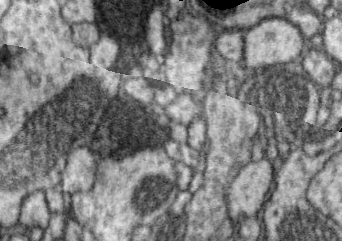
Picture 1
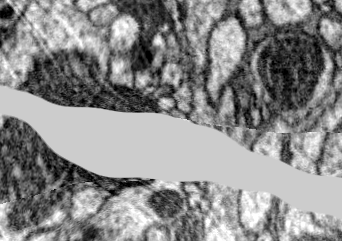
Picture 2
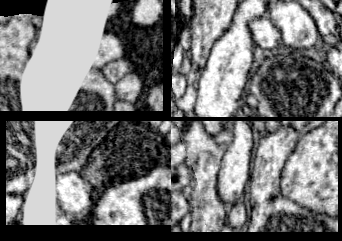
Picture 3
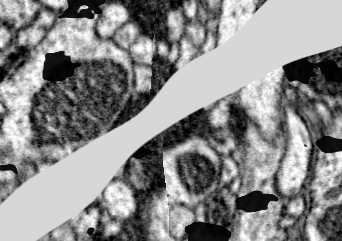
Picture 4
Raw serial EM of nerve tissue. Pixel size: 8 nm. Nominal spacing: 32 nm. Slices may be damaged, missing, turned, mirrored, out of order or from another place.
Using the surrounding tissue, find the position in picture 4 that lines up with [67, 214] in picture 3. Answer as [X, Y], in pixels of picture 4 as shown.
[117, 220]

